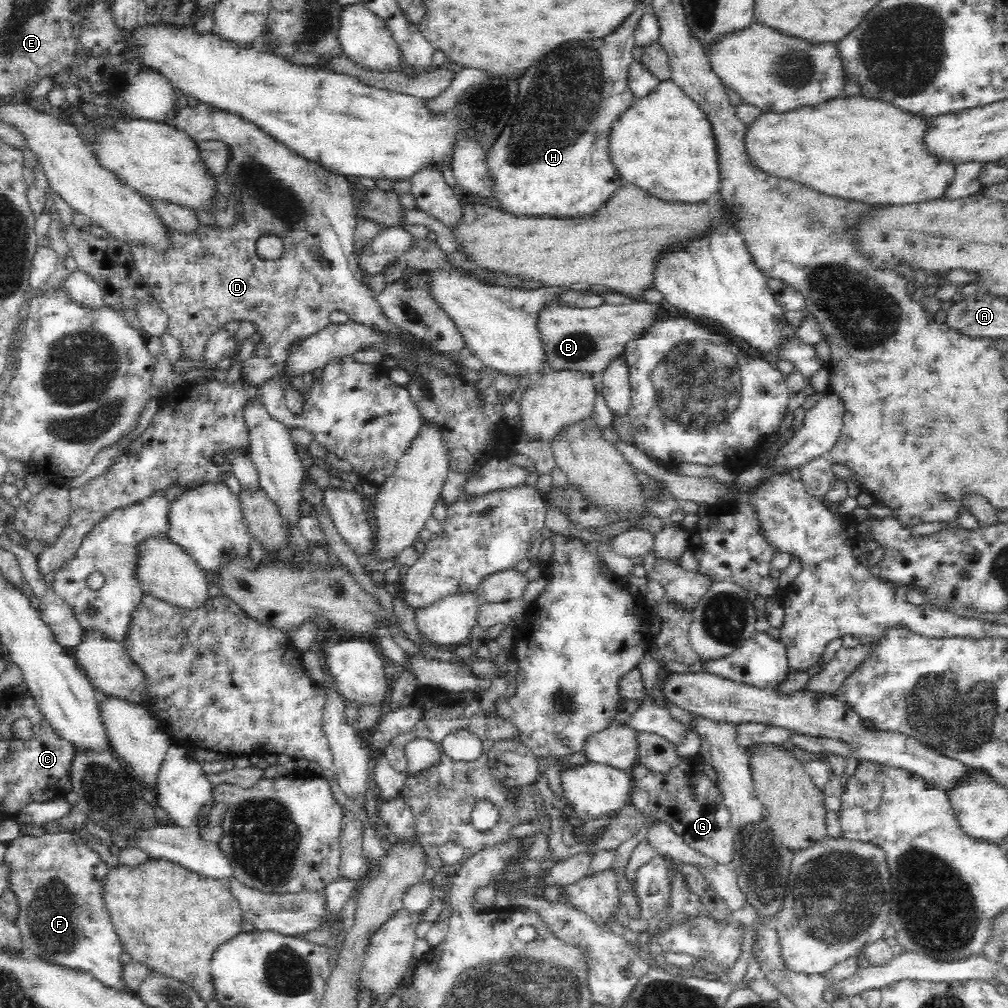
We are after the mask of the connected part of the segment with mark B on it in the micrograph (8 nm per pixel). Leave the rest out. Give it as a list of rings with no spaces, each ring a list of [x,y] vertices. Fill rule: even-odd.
[[[629,299],[625,304],[606,302],[588,307],[558,306],[550,303],[540,310],[539,329],[544,341],[550,371],[572,370],[588,373],[593,378],[623,354],[631,340],[640,338],[654,322],[664,316],[657,303]]]

